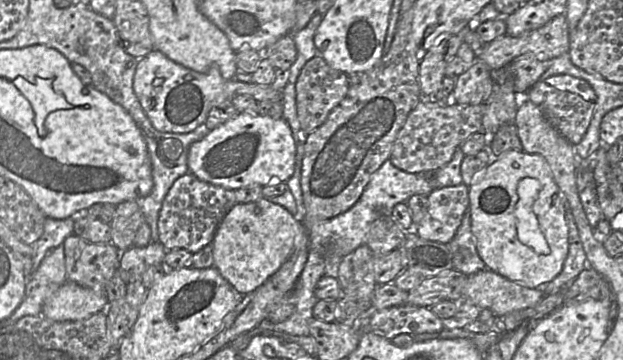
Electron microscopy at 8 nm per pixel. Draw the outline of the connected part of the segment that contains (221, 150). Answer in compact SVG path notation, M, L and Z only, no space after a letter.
M239 112L191 144L187 158L188 173L229 190L287 182L294 173L296 149L291 128L285 119Z

